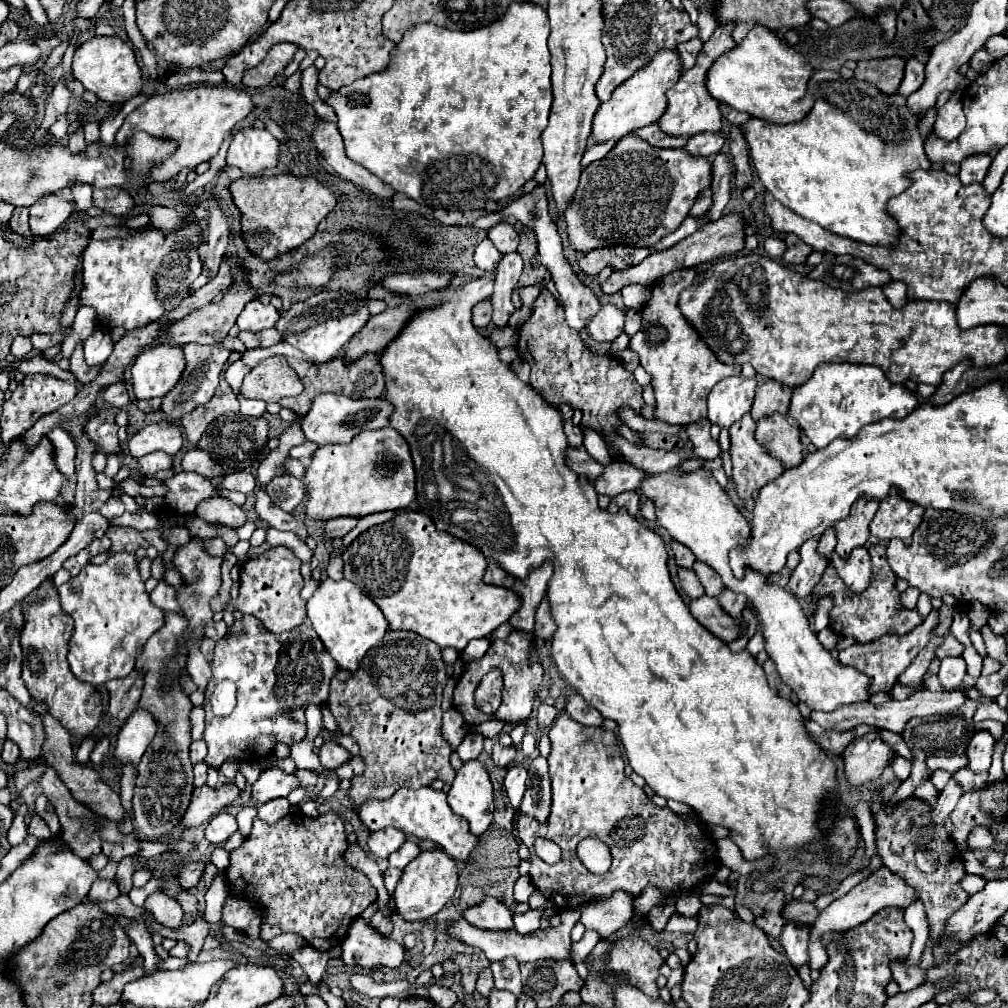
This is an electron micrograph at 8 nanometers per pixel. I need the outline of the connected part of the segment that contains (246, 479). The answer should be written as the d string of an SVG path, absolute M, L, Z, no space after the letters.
M232 472L232 474L226 474L220 482L222 488L226 490L232 490L232 492L242 492L242 494L250 494L254 488L256 488L256 480L252 474L248 472Z

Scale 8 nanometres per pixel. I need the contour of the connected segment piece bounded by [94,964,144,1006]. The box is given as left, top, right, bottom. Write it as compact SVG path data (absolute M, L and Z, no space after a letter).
M134 964L132 968L114 974L112 980L108 980L106 984L100 984L100 986L94 990L94 1002L96 1002L96 1004L102 1004L102 1006L110 1006L110 1004L120 1002L124 984L128 984L128 982L132 982L132 980L138 980L138 978L142 978L142 976L144 976L144 966L140 966L140 964Z

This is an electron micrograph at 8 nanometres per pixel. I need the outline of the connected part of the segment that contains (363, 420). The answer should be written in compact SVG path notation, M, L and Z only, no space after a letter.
M320 394L320 396L316 396L310 412L302 418L302 430L304 430L306 440L316 442L318 446L344 444L344 442L350 442L354 436L358 436L364 430L386 428L392 412L394 412L394 406L384 396L354 400L354 398L336 396L336 394Z

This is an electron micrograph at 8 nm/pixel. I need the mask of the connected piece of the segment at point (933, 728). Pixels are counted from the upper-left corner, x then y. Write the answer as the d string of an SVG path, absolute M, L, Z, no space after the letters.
M968 698L966 704L960 710L952 712L950 716L932 716L932 718L924 718L924 720L916 718L916 720L910 720L906 724L906 730L902 732L902 738L912 752L912 774L906 782L902 782L902 786L898 788L898 792L894 794L894 798L890 802L900 802L900 800L912 796L914 788L920 786L922 782L926 782L932 776L932 770L924 762L928 756L960 756L960 754L966 752L966 746L976 732L974 720L972 720L972 716L976 712L976 706L978 706L978 702Z

